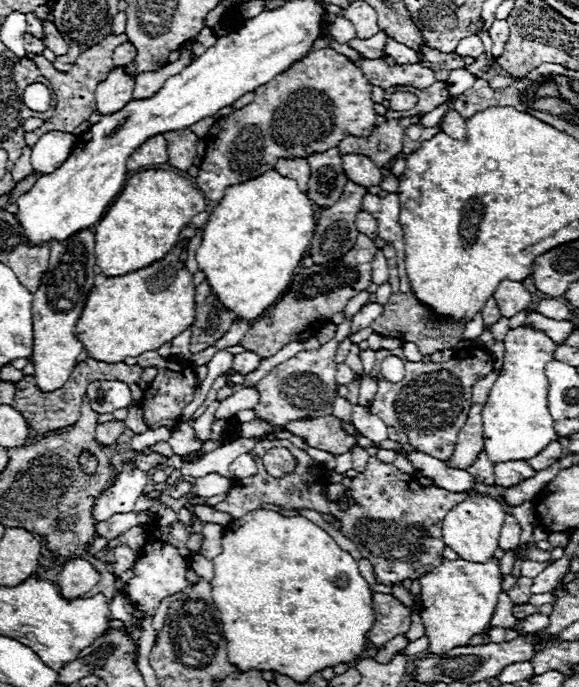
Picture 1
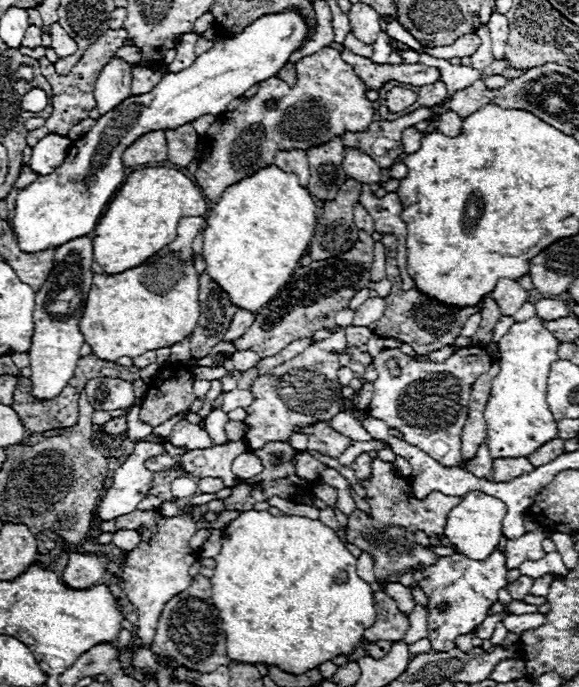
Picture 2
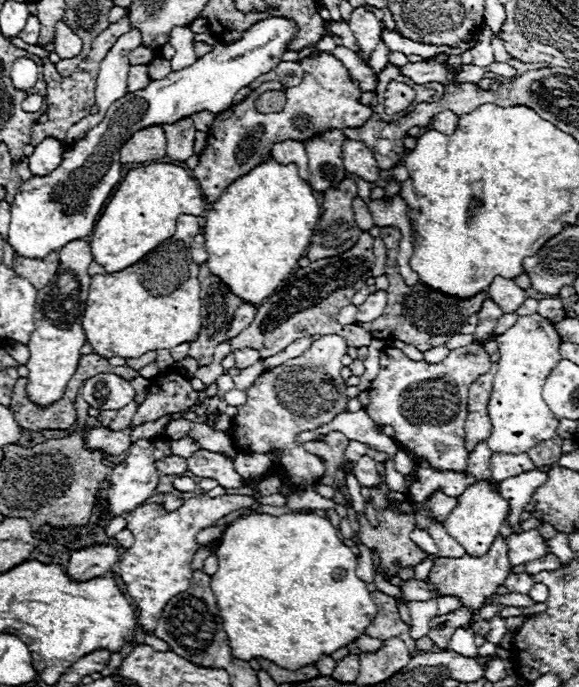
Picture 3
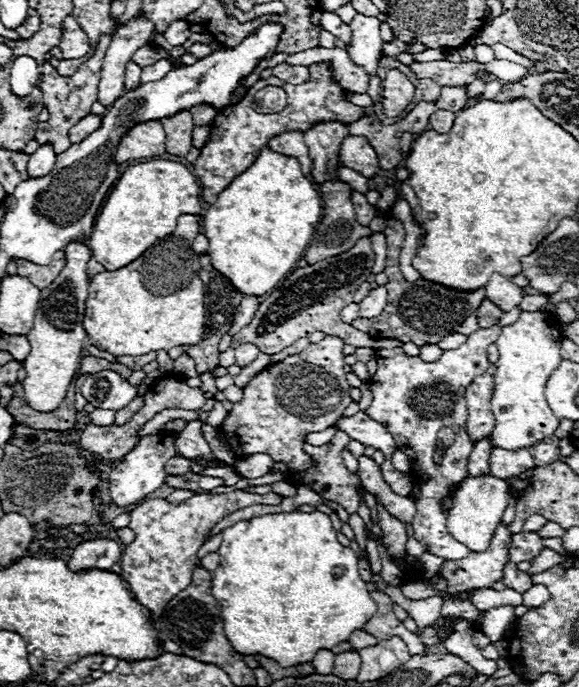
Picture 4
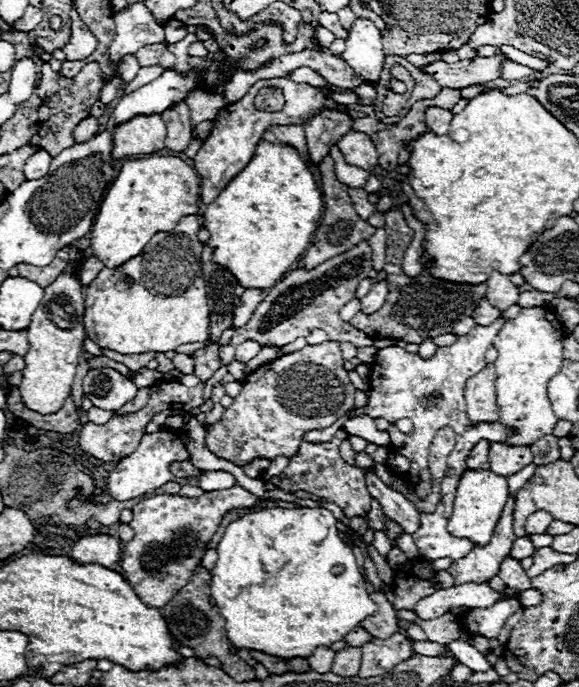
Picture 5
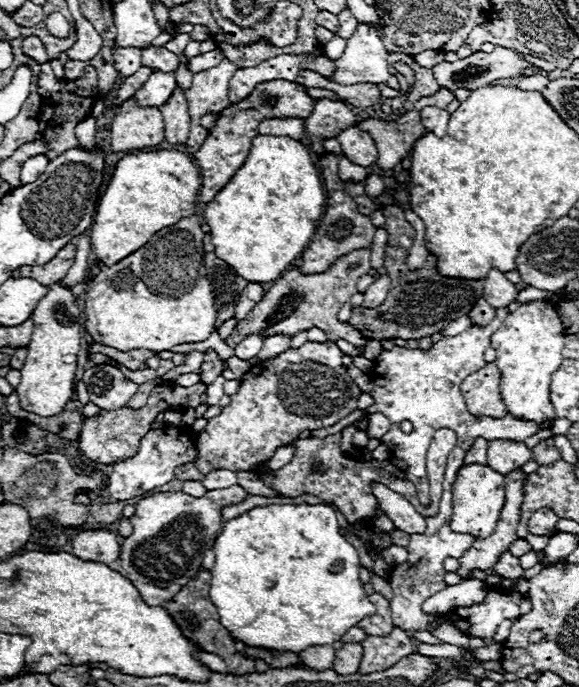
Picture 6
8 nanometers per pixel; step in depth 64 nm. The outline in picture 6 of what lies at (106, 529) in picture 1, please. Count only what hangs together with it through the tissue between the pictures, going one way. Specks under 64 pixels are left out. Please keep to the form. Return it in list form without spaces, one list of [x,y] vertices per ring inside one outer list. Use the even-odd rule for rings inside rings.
[[[236,484],[224,490],[210,490],[202,498],[184,492],[160,492],[136,504],[136,512],[130,518],[134,532],[122,542],[120,566],[148,606],[160,606],[170,600],[190,576],[196,576],[206,550],[214,546],[222,524],[222,508],[240,504],[246,496],[246,490]]]

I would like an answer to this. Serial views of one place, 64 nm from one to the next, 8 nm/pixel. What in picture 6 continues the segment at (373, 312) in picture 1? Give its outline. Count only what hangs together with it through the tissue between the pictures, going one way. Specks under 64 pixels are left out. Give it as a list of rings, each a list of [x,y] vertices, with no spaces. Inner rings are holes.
[[[384,274],[384,276],[380,276],[380,278],[366,290],[362,306],[364,306],[364,308],[378,308],[378,306],[386,300],[388,292],[390,292],[390,278]]]

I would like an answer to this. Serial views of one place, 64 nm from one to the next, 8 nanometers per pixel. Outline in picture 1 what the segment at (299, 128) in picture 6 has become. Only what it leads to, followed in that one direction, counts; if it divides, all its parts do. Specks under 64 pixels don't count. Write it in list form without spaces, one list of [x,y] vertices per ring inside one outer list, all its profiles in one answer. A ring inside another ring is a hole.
[[[280,160],[280,164],[276,164],[276,172],[280,172],[286,178],[296,180],[298,188],[302,192],[306,192],[308,188],[308,180],[310,180],[310,168],[306,160]]]

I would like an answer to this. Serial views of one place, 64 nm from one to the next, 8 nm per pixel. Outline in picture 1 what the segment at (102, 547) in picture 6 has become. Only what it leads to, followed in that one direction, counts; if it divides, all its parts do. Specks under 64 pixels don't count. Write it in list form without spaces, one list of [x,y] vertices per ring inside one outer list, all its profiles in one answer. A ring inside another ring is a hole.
[[[70,558],[62,572],[56,576],[56,584],[60,594],[66,600],[74,600],[78,596],[88,594],[100,582],[100,574],[94,566],[82,558]]]

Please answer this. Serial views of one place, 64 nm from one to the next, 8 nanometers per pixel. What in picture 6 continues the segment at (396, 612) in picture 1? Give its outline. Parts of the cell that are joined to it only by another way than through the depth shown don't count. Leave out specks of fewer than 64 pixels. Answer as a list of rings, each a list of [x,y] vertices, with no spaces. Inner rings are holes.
[[[372,594],[370,600],[376,604],[376,616],[368,616],[368,618],[360,620],[358,626],[360,626],[368,636],[388,636],[388,634],[394,630],[390,602],[388,602],[382,594]],[[420,644],[418,646],[418,652],[420,654],[426,654],[426,656],[432,656],[432,658],[454,658],[466,666],[470,666],[468,662],[464,662],[460,658],[460,648],[458,646],[452,646],[452,644]]]

